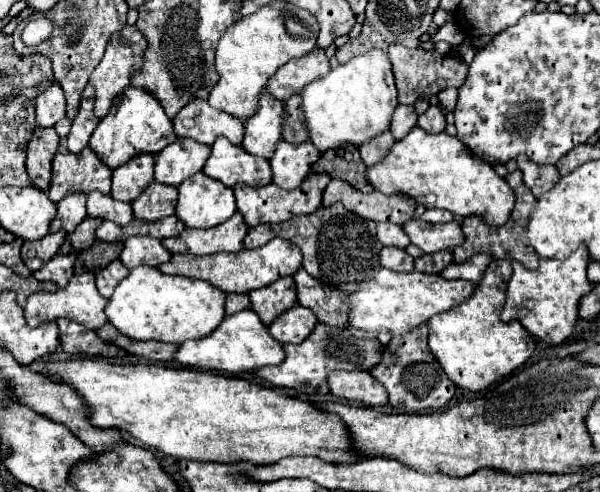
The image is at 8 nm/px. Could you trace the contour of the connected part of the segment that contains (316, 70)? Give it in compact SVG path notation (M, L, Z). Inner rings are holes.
M314 49L308 57L292 59L268 81L266 91L280 101L288 101L290 95L300 93L310 81L326 77L330 73L330 61L322 49Z

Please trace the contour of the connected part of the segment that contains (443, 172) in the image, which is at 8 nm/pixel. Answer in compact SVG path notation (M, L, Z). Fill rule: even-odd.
M414 127L402 141L396 141L386 159L368 167L366 175L374 189L386 195L402 193L414 197L424 207L446 209L460 219L478 215L492 227L504 225L516 203L514 191L510 191L494 167L470 153L458 137L450 137L448 133L430 135L420 127Z

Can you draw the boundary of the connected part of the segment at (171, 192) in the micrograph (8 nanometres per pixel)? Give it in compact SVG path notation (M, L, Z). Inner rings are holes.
M152 183L150 187L144 189L138 201L132 203L134 217L144 221L158 221L166 215L174 215L176 199L178 199L178 191L174 187Z

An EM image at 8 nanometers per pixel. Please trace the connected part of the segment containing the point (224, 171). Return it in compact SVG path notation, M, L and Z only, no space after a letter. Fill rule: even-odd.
M218 137L212 145L212 155L204 173L228 187L234 187L236 183L262 187L272 181L272 169L266 159L246 153L242 147L232 145L226 137Z

